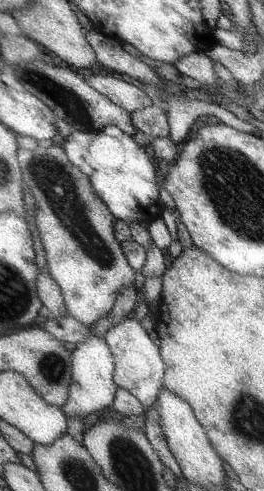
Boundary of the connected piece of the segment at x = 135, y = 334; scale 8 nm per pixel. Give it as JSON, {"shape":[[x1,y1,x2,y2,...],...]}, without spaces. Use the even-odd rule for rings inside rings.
{"shape":[[126,317,119,325,106,334,107,341,116,357,114,380,119,387,129,390,139,398,148,410,159,398,163,388,163,378,167,364,161,355,161,348,154,344,150,334,144,330,140,321]]}

